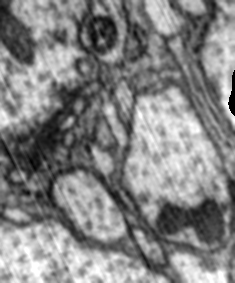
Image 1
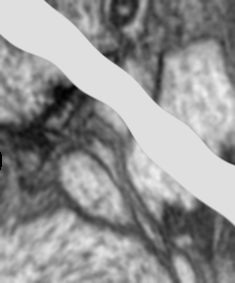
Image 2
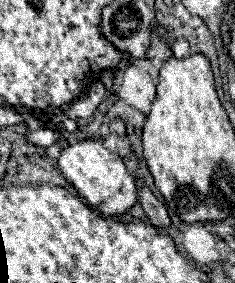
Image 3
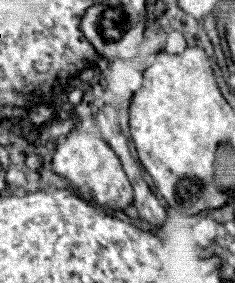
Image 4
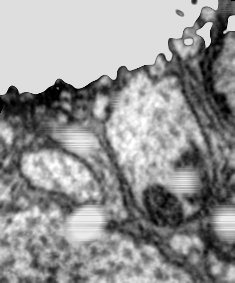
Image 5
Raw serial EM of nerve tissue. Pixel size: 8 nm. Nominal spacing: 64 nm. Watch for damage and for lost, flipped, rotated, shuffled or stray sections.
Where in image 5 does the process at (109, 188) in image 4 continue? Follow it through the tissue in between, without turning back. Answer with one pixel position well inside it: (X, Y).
(48, 168)

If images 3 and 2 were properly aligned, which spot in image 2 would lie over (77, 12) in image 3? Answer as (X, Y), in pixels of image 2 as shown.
(79, 1)

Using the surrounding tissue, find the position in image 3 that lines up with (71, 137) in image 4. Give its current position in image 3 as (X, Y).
(74, 140)

